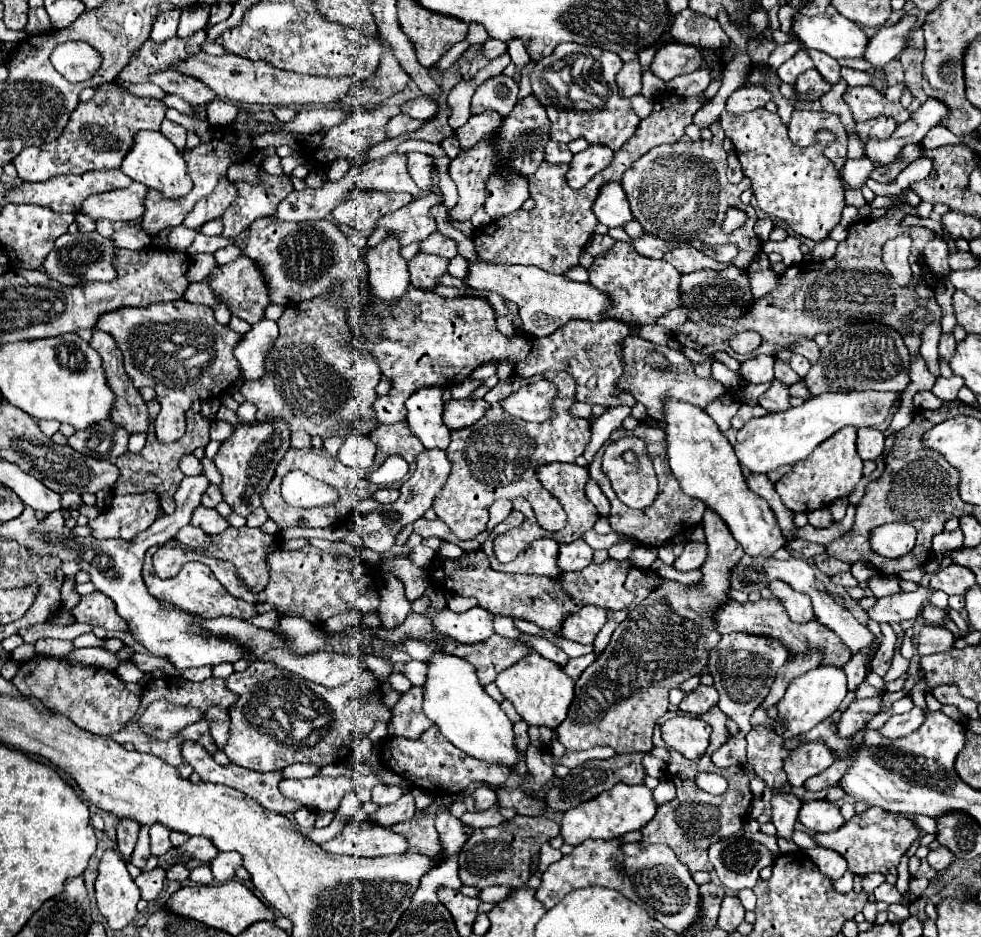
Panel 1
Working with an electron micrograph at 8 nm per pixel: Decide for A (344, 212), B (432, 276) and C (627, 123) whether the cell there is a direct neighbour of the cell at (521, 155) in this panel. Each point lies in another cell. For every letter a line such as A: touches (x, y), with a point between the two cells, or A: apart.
A: apart
B: apart
C: touches (546, 113)

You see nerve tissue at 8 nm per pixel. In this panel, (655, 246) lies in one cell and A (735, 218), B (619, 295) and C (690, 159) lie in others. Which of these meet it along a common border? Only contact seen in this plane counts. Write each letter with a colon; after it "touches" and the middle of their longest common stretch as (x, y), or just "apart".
A: apart
B: touches (642, 254)
C: touches (659, 238)

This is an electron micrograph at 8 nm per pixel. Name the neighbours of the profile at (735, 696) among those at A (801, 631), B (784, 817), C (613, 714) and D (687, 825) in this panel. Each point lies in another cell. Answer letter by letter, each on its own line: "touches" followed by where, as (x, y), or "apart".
A: touches (761, 636)
B: apart
C: touches (712, 649)
D: touches (723, 711)

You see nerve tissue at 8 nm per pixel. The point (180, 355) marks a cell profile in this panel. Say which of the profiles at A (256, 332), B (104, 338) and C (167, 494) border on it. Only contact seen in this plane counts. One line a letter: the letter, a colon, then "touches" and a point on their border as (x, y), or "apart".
A: touches (235, 357)
B: touches (122, 354)
C: touches (169, 443)

